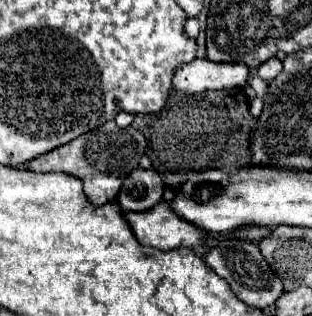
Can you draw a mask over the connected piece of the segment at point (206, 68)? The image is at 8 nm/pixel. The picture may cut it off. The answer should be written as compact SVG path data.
M193 60L189 64L181 64L175 70L173 90L177 94L201 94L207 90L223 90L231 86L245 86L249 76L247 66L239 64L215 64L207 60Z

